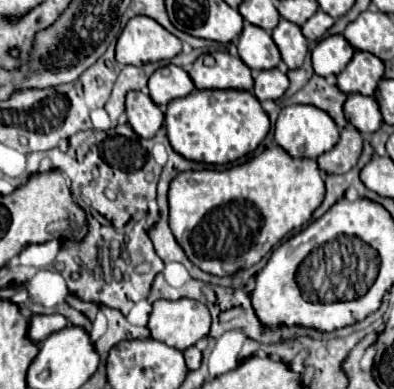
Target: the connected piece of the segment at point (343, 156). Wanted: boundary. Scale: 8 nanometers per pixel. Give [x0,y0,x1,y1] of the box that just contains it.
[317,125,363,175]

